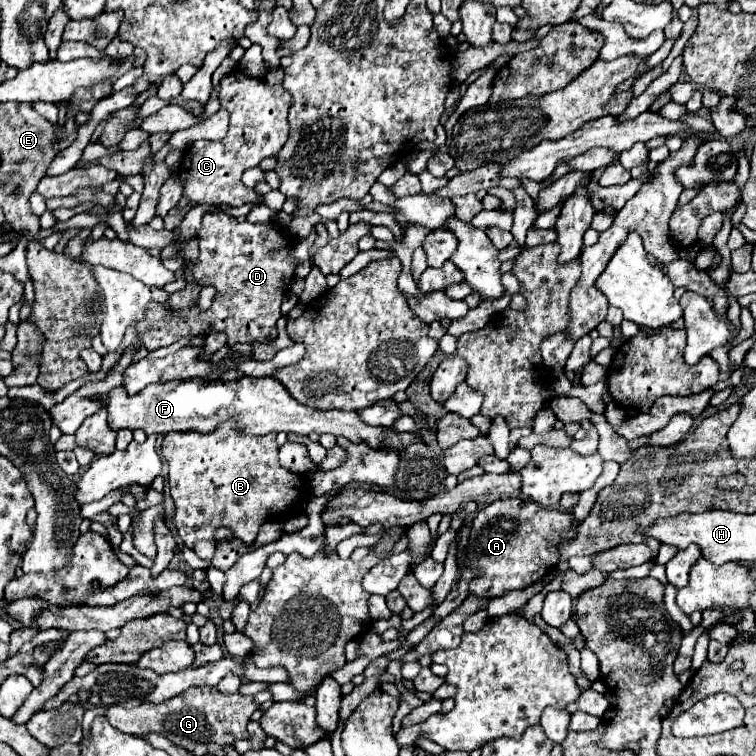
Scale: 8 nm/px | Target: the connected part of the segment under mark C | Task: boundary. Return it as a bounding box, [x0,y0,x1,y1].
[179,71,293,207]

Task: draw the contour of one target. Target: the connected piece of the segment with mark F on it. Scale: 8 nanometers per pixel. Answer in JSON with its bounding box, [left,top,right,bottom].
[95,377,415,451]

